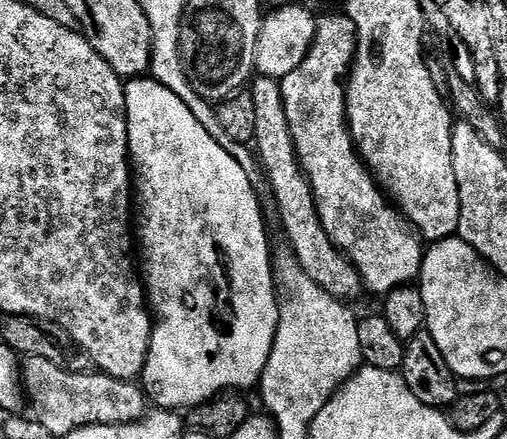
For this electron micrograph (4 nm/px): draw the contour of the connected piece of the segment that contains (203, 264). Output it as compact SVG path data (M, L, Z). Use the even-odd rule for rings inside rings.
M151 76L125 81L124 95L128 109L128 152L130 166L135 174L134 214L138 219L138 258L142 263L142 281L155 322L148 359L142 375L142 389L159 409L187 412L194 406L211 402L218 394L248 392L251 386L253 389L259 383L266 368L266 360L270 360L280 319L280 304L276 300L276 280L272 277L274 254L271 249L268 251L268 234L264 231L264 214L260 211L262 200L250 184L250 176L246 176L242 164L238 164L238 160L234 160L234 156L230 156L230 152L226 152L226 148L222 148L222 144L218 144L218 140L214 140L214 136L210 136L210 132L206 132L206 128L202 128L198 120L194 120L190 108L186 108L186 104L182 104L182 100L178 100L178 96L170 92L170 88L158 84Z

